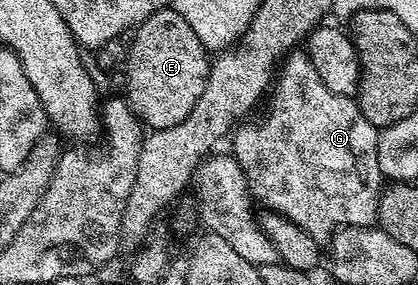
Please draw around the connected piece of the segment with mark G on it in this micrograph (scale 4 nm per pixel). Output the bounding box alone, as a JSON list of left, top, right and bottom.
[232,54,384,241]

